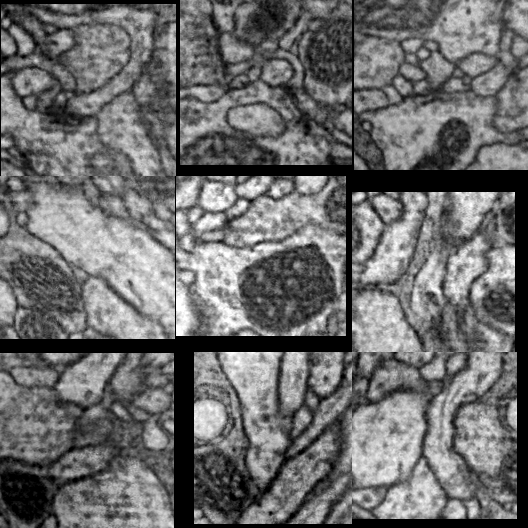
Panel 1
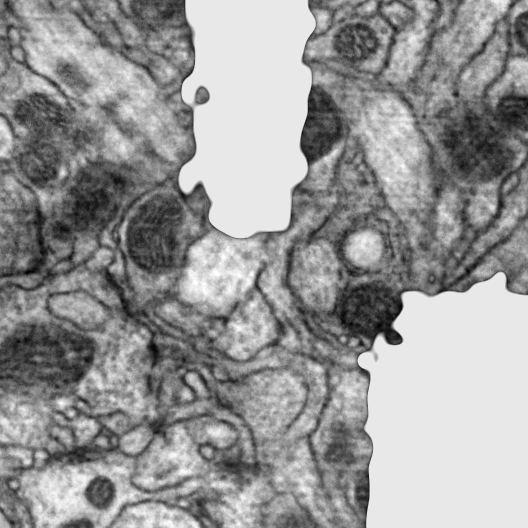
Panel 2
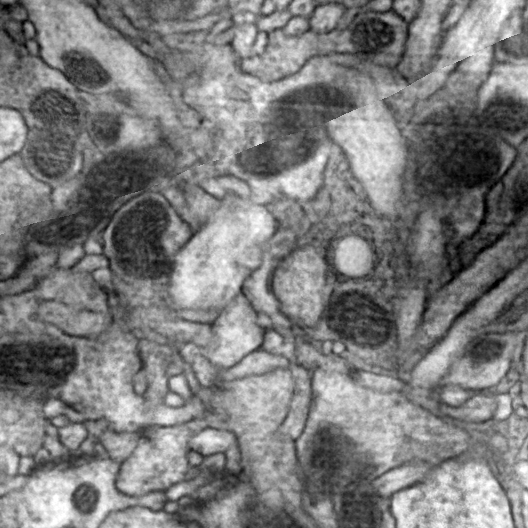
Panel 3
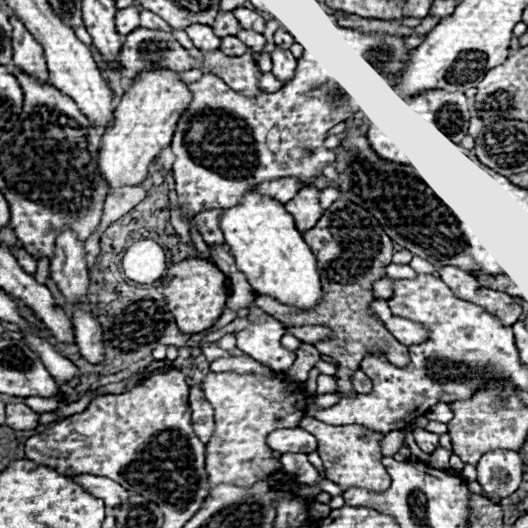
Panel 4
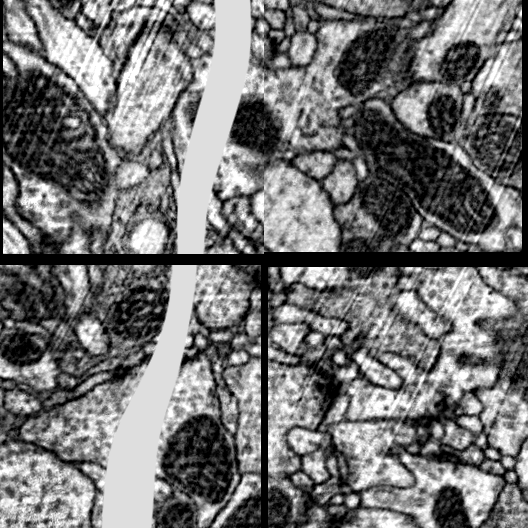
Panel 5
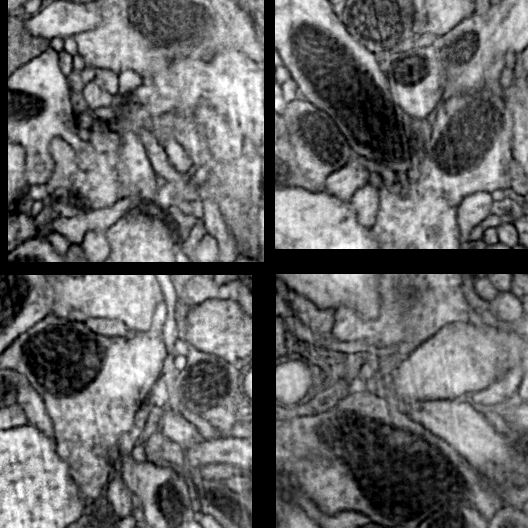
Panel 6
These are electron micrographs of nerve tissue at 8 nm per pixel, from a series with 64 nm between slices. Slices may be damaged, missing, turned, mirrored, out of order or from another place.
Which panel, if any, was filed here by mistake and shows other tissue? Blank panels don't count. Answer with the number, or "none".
none

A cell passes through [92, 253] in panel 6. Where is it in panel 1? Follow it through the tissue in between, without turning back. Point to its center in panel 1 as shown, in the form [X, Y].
[25, 81]

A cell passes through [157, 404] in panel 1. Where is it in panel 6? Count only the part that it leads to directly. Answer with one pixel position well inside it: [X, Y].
[120, 501]

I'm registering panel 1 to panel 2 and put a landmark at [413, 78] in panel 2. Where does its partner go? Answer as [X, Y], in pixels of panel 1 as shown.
[400, 270]

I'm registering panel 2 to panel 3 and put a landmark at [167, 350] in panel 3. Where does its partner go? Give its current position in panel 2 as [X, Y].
[182, 344]

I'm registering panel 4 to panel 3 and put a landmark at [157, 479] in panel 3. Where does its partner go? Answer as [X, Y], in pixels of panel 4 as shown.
[351, 476]

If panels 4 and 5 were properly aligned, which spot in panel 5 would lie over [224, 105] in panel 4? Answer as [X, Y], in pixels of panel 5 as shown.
[257, 85]

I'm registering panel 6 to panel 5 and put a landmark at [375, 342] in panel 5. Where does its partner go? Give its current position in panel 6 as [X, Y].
[193, 168]

